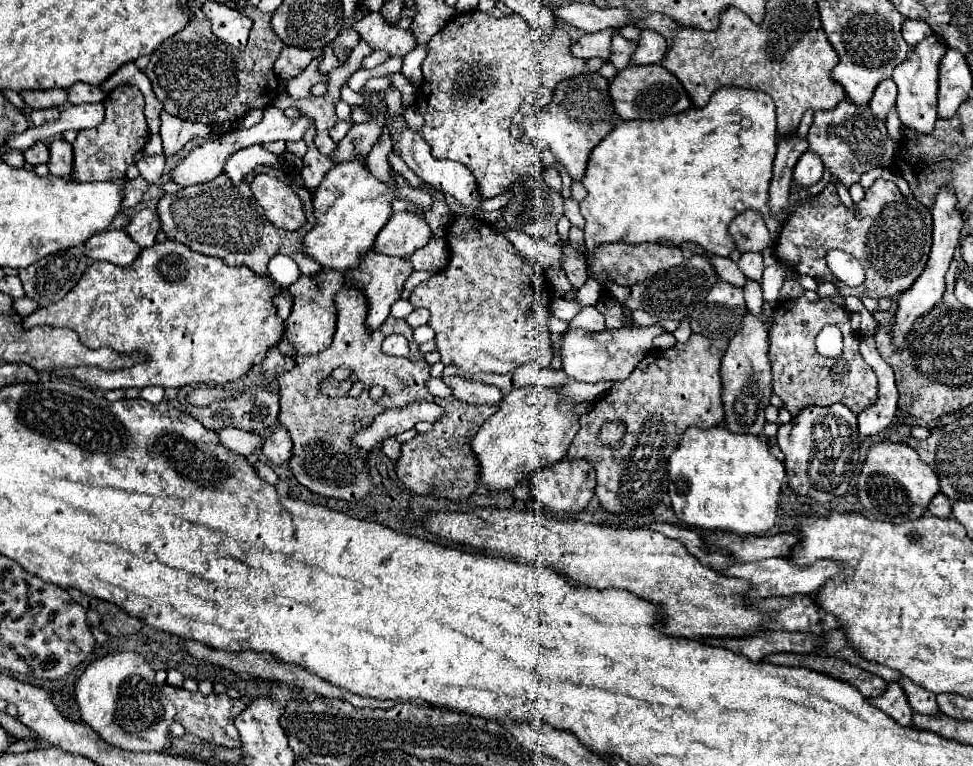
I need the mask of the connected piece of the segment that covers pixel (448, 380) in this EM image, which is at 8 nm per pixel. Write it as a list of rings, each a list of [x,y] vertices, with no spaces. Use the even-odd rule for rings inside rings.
[[[458,376],[442,377],[443,381],[452,389],[453,395],[465,403],[487,403],[497,405],[503,399],[501,389],[485,383],[471,383]]]

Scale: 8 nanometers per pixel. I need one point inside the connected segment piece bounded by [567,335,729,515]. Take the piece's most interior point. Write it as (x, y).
(671, 390)

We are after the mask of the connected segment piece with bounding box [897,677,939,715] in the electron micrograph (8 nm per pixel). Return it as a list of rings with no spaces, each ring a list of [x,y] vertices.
[[[899,677],[897,681],[901,685],[901,689],[905,691],[905,697],[909,701],[909,705],[913,707],[915,713],[923,713],[923,715],[931,715],[937,713],[937,703],[935,703],[935,695],[925,691],[923,687],[917,687],[915,683],[911,683],[909,677]]]

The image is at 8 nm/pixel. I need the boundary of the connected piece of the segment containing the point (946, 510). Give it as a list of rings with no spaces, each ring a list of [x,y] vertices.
[[[941,493],[935,495],[933,501],[929,503],[929,513],[935,515],[935,517],[941,517],[941,519],[951,517],[951,501]]]

